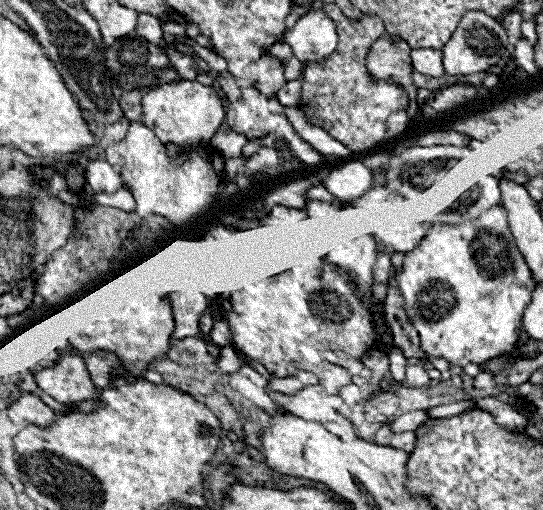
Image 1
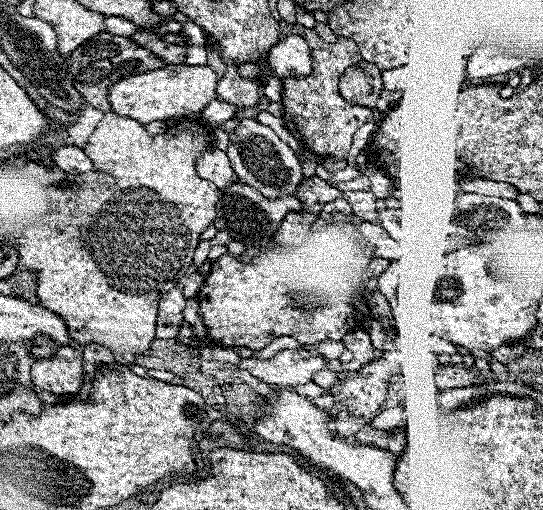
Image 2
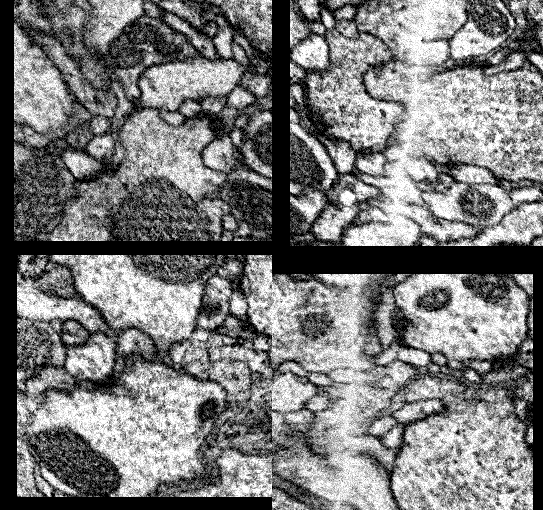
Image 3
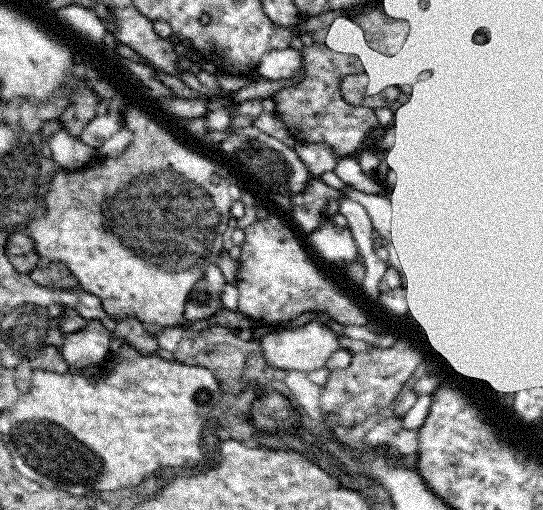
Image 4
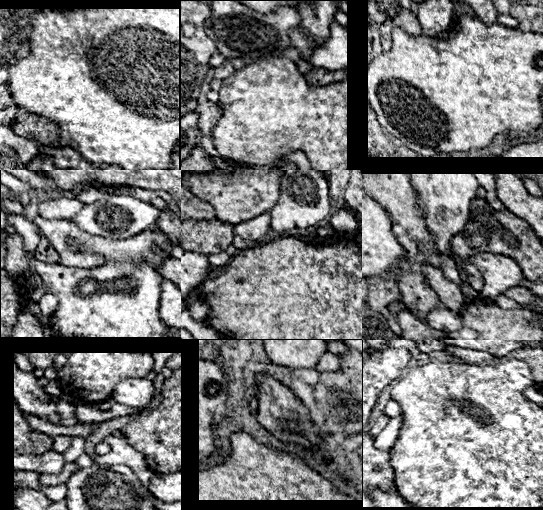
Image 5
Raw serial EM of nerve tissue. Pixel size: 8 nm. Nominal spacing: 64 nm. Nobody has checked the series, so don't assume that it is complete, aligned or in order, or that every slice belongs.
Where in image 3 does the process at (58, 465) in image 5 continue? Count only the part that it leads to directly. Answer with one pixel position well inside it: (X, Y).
(211, 106)

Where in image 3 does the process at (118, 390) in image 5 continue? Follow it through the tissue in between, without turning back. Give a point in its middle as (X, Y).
(314, 54)

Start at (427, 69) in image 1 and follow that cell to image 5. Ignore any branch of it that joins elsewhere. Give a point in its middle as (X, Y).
(253, 229)

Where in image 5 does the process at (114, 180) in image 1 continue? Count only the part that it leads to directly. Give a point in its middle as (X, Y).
(446, 321)

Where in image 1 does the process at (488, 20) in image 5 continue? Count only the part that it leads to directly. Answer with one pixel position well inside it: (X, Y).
(101, 364)

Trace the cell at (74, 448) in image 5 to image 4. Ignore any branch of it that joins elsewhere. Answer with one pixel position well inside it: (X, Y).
(219, 120)

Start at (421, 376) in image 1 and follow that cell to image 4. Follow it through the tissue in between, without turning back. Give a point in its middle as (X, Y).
(374, 379)

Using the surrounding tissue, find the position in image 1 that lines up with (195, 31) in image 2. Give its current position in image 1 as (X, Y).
(211, 43)

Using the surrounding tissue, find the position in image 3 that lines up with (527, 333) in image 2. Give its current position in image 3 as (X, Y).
(514, 349)

